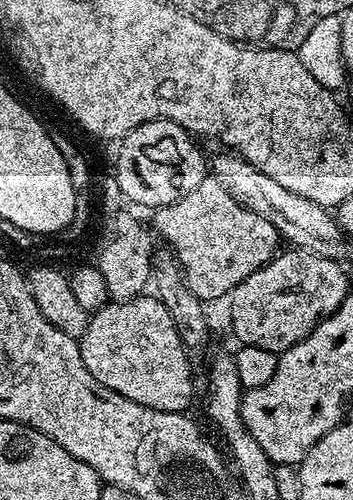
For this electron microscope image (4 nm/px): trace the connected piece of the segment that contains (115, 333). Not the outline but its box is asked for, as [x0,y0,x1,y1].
[78,296,192,414]

